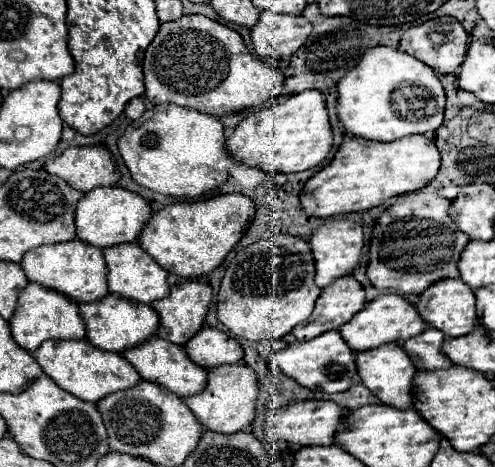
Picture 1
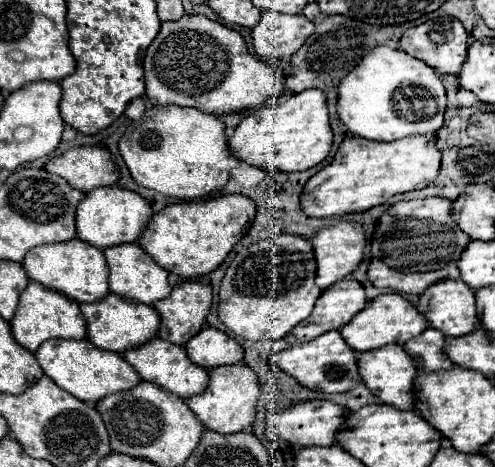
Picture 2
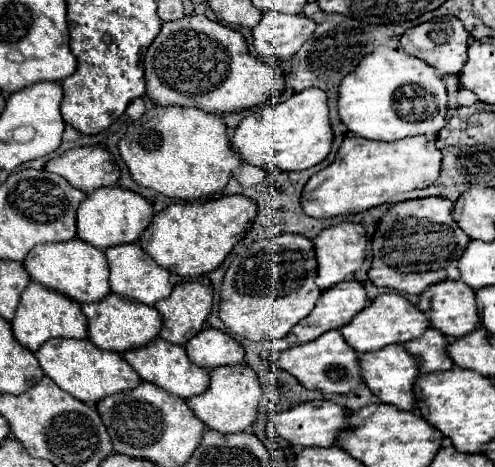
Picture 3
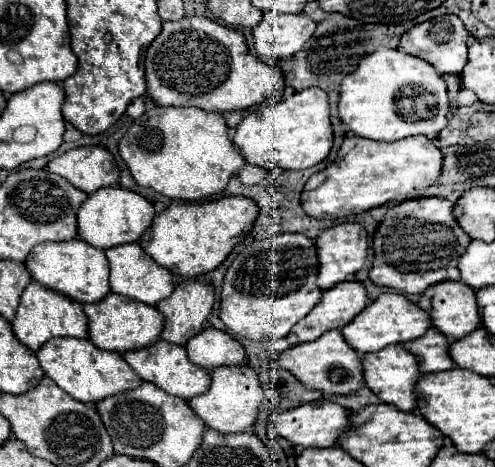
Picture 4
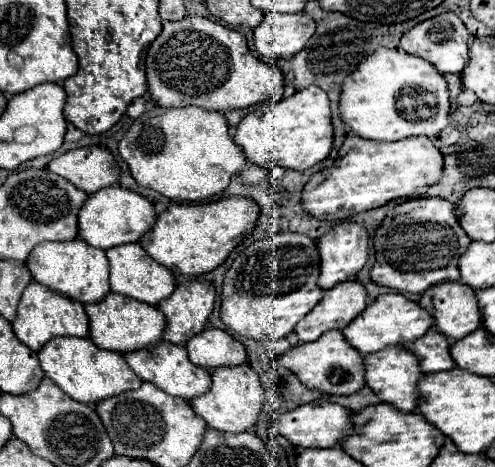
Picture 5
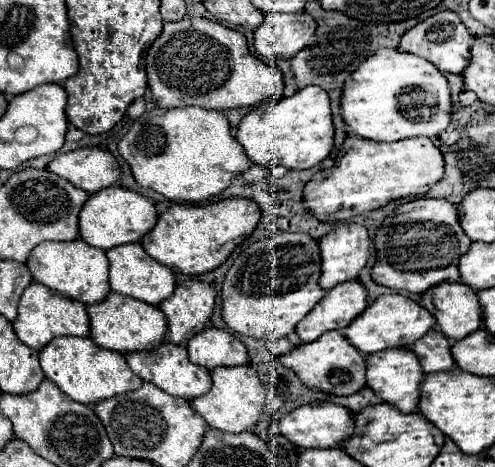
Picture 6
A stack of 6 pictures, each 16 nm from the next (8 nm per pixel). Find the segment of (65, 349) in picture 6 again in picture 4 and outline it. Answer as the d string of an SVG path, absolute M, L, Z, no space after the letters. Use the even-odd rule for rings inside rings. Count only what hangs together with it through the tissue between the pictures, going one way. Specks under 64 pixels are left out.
M52 338L36 352L36 356L44 374L80 402L98 402L112 394L134 390L142 384L140 376L126 364L122 354L100 350L88 338Z

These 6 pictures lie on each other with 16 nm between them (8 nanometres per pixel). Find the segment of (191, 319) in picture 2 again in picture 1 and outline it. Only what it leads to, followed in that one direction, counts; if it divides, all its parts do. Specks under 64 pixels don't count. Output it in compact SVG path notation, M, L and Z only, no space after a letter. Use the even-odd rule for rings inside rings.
M184 280L182 284L172 286L170 294L164 300L156 300L156 304L152 304L152 308L160 316L160 326L156 330L156 336L170 340L178 346L184 346L202 328L210 300L212 300L210 284L202 284L202 282L196 282L196 280Z

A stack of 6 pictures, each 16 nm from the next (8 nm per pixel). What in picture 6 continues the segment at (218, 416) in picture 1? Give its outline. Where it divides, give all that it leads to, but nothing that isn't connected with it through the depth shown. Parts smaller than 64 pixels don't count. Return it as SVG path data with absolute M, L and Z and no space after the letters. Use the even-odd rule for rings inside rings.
M248 364L244 366L232 366L232 368L216 368L212 370L212 388L208 394L190 400L192 408L206 420L210 428L222 430L222 432L246 432L256 426L264 412L266 402L266 388L260 382L256 370Z

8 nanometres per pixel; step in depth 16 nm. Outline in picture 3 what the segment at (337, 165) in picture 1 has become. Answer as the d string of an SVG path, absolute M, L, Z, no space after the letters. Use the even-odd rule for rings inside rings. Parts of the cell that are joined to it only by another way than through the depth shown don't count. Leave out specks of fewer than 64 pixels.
M348 136L335 160L314 174L302 190L302 208L308 216L330 218L366 212L374 206L390 202L394 196L426 188L440 174L442 154L426 136L408 136L398 142L374 142Z

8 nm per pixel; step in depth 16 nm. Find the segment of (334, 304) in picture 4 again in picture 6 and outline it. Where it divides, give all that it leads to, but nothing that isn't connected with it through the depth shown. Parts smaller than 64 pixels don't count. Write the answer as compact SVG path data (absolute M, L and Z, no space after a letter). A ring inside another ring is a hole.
M358 280L344 282L328 290L320 304L316 304L316 308L312 308L312 312L308 312L294 330L300 342L314 342L328 330L344 332L344 328L360 316L366 306L366 288Z

